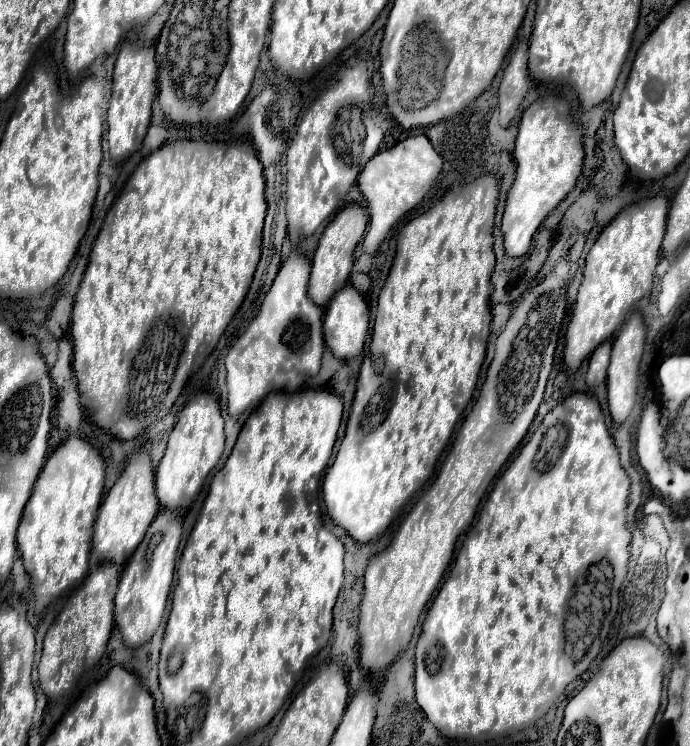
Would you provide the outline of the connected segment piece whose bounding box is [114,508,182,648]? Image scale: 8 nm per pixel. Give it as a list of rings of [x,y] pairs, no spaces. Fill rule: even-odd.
[[[162,508],[154,522],[150,524],[146,538],[140,542],[136,548],[134,556],[126,564],[118,592],[116,592],[116,608],[114,608],[114,618],[116,618],[116,628],[122,634],[122,640],[128,648],[138,648],[146,644],[156,628],[162,622],[168,592],[174,580],[174,566],[176,566],[176,554],[182,538],[182,516],[178,512],[168,512]]]

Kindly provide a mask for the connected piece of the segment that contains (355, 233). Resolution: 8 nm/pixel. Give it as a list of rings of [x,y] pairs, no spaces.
[[[350,204],[344,210],[340,210],[334,220],[326,226],[318,250],[314,254],[312,260],[312,274],[310,274],[310,284],[308,284],[308,296],[318,304],[318,306],[326,306],[330,302],[330,298],[342,288],[346,286],[350,272],[352,272],[352,262],[354,262],[354,248],[360,242],[362,234],[366,228],[366,216],[362,212],[360,206]]]

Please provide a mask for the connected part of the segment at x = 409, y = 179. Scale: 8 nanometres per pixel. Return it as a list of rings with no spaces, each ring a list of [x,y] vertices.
[[[424,134],[410,136],[398,142],[396,146],[392,146],[390,150],[380,150],[364,166],[364,170],[358,176],[358,188],[370,208],[370,222],[368,222],[366,236],[362,240],[364,252],[376,254],[376,250],[380,248],[380,244],[384,242],[392,226],[408,210],[412,210],[418,202],[422,202],[426,192],[436,184],[440,170],[442,170],[442,156],[434,150],[434,146]]]

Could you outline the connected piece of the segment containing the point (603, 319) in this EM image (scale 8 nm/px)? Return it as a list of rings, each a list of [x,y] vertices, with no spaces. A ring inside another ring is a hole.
[[[662,196],[632,204],[624,208],[594,242],[586,258],[578,300],[574,304],[572,320],[566,330],[564,364],[570,374],[580,368],[580,364],[594,352],[596,346],[614,336],[614,332],[624,324],[632,304],[650,292],[654,282],[654,268],[658,264],[660,246],[664,240],[666,214],[668,200]]]

